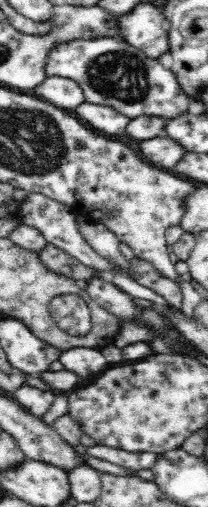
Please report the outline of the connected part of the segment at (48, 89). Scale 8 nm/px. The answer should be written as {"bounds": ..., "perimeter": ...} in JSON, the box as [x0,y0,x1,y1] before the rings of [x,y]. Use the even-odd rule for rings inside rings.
{"bounds":[30,76,85,109],"perimeter":[[[48,76],[44,81],[30,91],[40,99],[46,99],[62,109],[76,109],[85,103],[81,87],[73,79],[58,76]]]}

